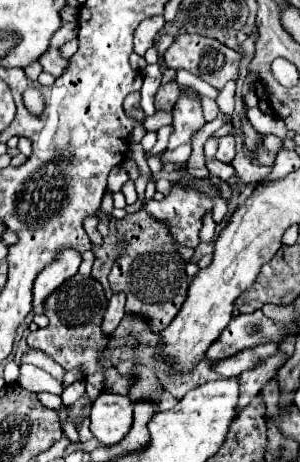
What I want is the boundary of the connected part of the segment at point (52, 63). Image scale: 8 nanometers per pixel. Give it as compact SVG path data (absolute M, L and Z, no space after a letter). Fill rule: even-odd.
M49 48L49 50L39 58L39 64L43 66L45 72L49 72L49 74L53 74L53 76L59 76L59 74L65 70L67 60L59 54L59 50Z

